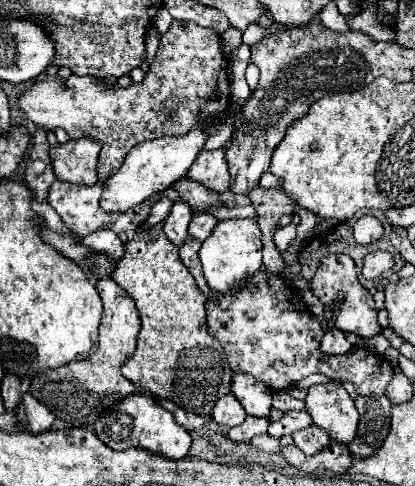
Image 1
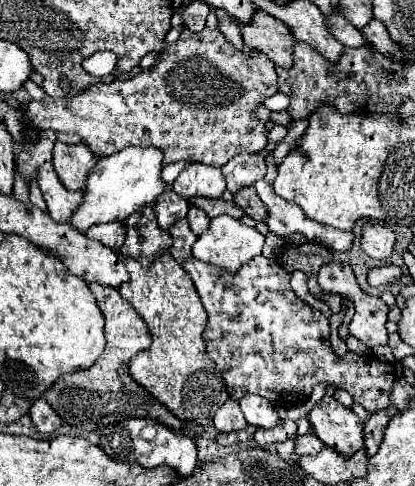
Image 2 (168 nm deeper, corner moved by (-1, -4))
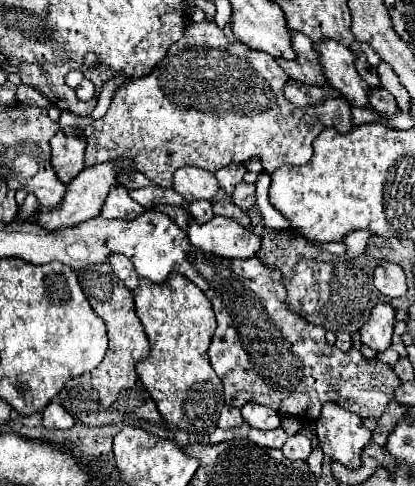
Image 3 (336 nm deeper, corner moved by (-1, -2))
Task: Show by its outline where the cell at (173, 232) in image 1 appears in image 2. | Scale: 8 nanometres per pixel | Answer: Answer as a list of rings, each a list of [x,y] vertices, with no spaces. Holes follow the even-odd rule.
[[[166,188],[166,192],[162,196],[158,196],[158,200],[154,202],[154,212],[156,212],[158,224],[168,230],[170,230],[172,222],[186,218],[188,208],[190,208],[190,204],[184,198],[176,196],[176,192],[172,188]]]

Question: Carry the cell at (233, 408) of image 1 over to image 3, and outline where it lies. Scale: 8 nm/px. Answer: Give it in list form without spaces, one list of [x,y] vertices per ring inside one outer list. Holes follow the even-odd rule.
[[[224,406],[222,412],[220,412],[220,418],[218,418],[218,426],[222,430],[228,430],[228,428],[236,428],[240,426],[244,420],[242,420],[242,414],[240,414],[240,408],[234,408],[234,406]]]

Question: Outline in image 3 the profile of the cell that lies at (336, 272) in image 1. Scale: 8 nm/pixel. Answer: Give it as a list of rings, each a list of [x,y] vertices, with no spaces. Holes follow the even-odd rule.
[[[378,302],[370,312],[368,322],[358,332],[362,344],[366,344],[376,352],[384,352],[390,346],[394,324],[396,324],[394,308],[390,304]]]

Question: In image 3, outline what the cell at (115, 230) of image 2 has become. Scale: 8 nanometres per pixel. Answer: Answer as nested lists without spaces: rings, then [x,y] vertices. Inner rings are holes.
[[[114,186],[114,190],[110,190],[100,216],[102,218],[122,218],[122,220],[134,220],[138,214],[142,214],[144,206],[140,206],[138,202],[134,202],[128,194],[126,188]]]

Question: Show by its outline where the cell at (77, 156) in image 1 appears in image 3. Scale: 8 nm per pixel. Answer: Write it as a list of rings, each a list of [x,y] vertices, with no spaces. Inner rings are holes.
[[[58,130],[56,136],[50,140],[50,146],[52,146],[52,168],[56,176],[64,184],[70,184],[84,170],[86,140],[70,138],[62,130]]]

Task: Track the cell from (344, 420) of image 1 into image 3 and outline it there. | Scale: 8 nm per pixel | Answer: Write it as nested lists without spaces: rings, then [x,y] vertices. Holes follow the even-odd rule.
[[[326,402],[316,420],[316,436],[326,456],[356,468],[360,466],[360,452],[370,444],[372,432],[354,412],[344,410],[336,402]]]

